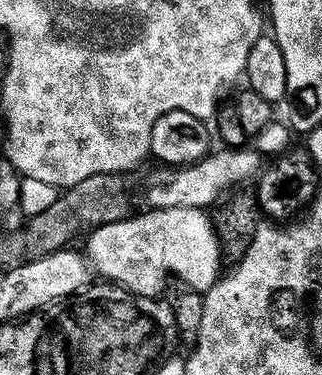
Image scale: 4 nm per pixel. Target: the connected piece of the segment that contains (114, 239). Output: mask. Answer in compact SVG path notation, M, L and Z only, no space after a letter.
M176 206L162 210L149 208L146 211L146 214L137 214L134 218L126 216L117 222L101 222L90 229L94 230L90 232L83 250L92 269L96 273L98 270L102 279L124 286L126 290L148 298L158 297L162 293L160 290L164 288L165 281L172 274L177 278L182 278L188 289L204 292L212 288L223 273L221 242L217 239L212 217L199 206L195 208Z

